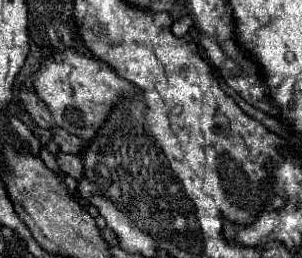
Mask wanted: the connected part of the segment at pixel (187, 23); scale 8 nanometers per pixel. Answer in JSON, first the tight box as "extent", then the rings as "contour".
{"extent":[171,16,193,37],"contour":[[[189,16],[176,19],[171,27],[174,35],[182,37],[193,27],[193,20]]]}

